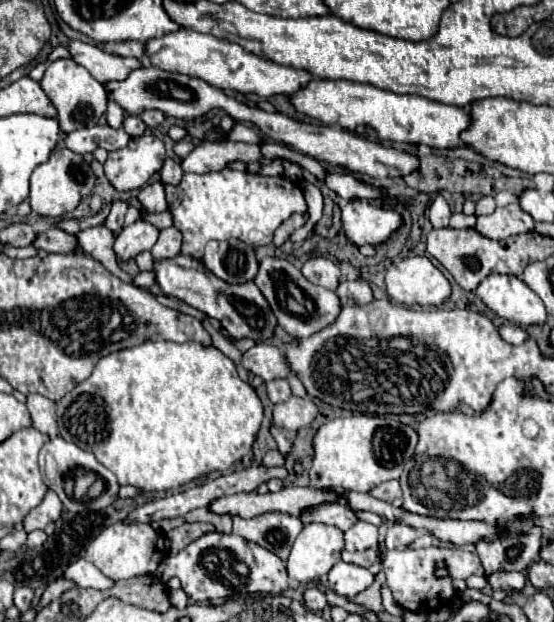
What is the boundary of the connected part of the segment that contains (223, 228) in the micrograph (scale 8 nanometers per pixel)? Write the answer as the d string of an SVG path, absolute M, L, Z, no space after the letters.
M223 169L205 175L185 173L179 185L163 183L163 187L173 225L183 233L181 255L189 255L193 259L203 257L203 247L211 239L225 241L235 237L253 247L269 245L275 229L291 213L307 211L303 191L285 177L265 177L247 171Z

